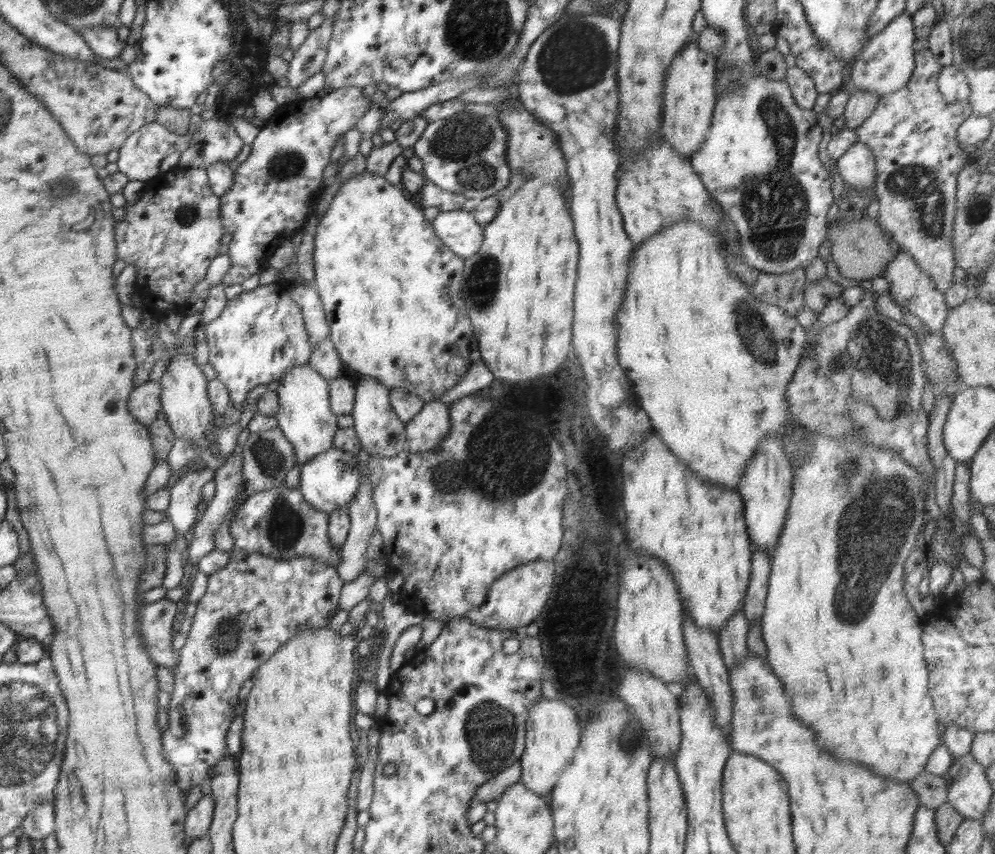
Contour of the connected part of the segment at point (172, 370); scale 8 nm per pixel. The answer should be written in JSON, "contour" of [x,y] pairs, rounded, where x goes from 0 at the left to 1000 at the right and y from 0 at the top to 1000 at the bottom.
{"contour":[[[177,415],[171,418],[171,423],[165,433],[165,439],[161,443],[162,478],[175,512],[188,514],[211,526],[211,520],[207,516],[206,507],[213,502],[215,485],[211,470],[209,470],[209,445],[203,437],[203,430],[196,424],[196,415]]]}

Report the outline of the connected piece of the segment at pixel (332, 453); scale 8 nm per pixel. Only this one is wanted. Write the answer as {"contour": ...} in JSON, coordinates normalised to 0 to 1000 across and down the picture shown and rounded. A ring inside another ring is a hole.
{"contour":[[[335,523],[318,533],[302,548],[302,566],[298,571],[305,578],[305,585],[330,602],[346,591],[352,593],[360,570],[362,550],[358,533],[354,529]]]}

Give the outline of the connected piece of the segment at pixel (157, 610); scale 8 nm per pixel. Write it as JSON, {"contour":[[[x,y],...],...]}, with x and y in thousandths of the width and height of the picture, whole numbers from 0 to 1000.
{"contour":[[[165,699],[139,711],[139,740],[147,752],[147,763],[157,778],[163,778],[173,787],[179,779],[181,761],[175,761],[173,738],[177,706]]]}

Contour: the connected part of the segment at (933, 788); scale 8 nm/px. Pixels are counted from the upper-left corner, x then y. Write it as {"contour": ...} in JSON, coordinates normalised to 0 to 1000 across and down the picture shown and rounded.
{"contour":[[[929,902],[913,917],[919,929],[923,931],[924,944],[941,947],[945,943],[952,941],[953,915],[949,910]]]}

